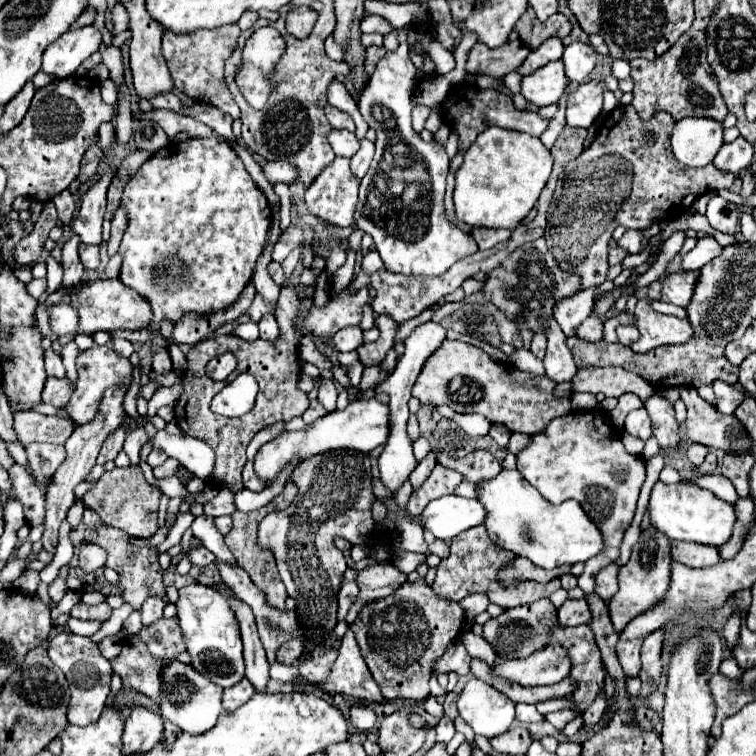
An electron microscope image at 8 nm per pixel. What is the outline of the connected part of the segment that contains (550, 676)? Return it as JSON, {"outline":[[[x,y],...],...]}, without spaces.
{"outline":[[[550,644],[544,650],[534,652],[524,660],[506,660],[492,666],[492,674],[524,688],[556,684],[570,672],[570,660],[558,644]]]}

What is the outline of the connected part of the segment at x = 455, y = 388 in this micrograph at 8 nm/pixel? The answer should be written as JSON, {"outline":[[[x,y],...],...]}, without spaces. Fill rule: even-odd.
{"outline":[[[444,340],[434,356],[430,356],[430,360],[422,366],[422,372],[412,388],[412,396],[430,406],[448,404],[458,414],[476,412],[486,416],[490,422],[504,424],[510,432],[534,436],[542,432],[550,420],[570,412],[570,398],[554,398],[554,386],[556,384],[548,376],[518,372],[510,364],[494,362],[476,346],[460,340]]]}

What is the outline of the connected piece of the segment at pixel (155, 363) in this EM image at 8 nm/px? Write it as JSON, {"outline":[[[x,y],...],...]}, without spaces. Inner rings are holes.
{"outline":[[[162,348],[153,355],[152,368],[159,374],[168,374],[172,372],[172,362],[170,362],[170,356],[168,356],[168,350]]]}

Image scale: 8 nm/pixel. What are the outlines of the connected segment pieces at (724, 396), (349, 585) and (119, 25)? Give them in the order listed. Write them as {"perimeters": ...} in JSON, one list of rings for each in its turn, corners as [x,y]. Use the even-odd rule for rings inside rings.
{"perimeters":[[[[714,380],[714,394],[716,394],[716,408],[722,414],[734,414],[736,406],[742,402],[742,390],[736,384],[726,384],[722,380]]],[[[342,582],[340,592],[338,592],[338,620],[346,618],[356,596],[358,596],[358,584],[356,582]]],[[[116,4],[112,10],[110,10],[110,20],[114,24],[114,30],[112,30],[112,36],[118,36],[122,32],[128,30],[128,12],[126,8],[122,8],[120,4]]]]}

